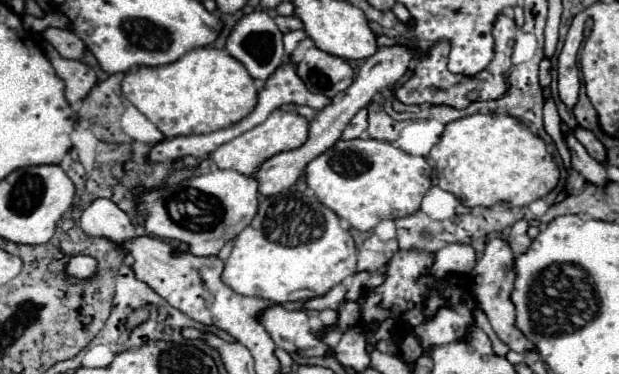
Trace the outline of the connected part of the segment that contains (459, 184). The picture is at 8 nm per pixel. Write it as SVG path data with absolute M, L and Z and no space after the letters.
M470 115L458 121L452 121L444 129L444 137L432 147L430 157L436 163L438 187L450 191L466 207L492 207L500 201L512 201L516 197L516 207L526 207L532 201L548 195L556 189L560 181L560 169L554 157L548 153L546 143L530 131L530 127L512 115Z

